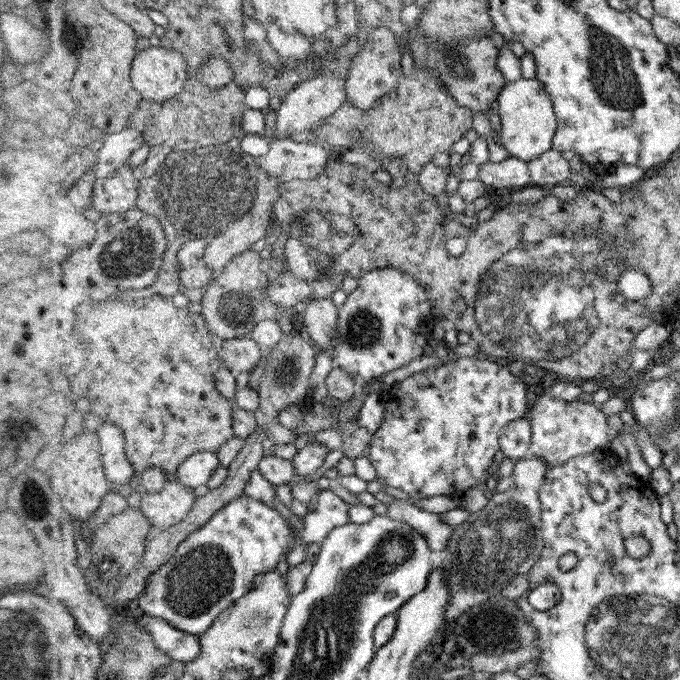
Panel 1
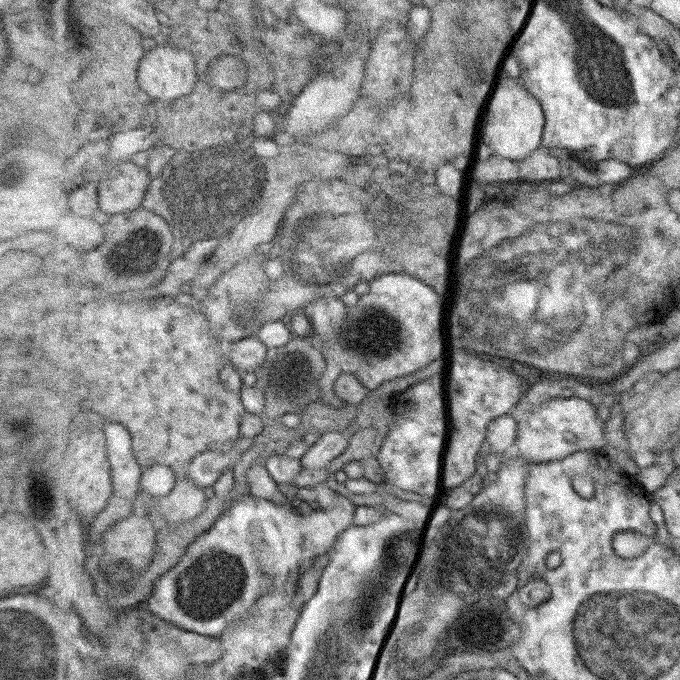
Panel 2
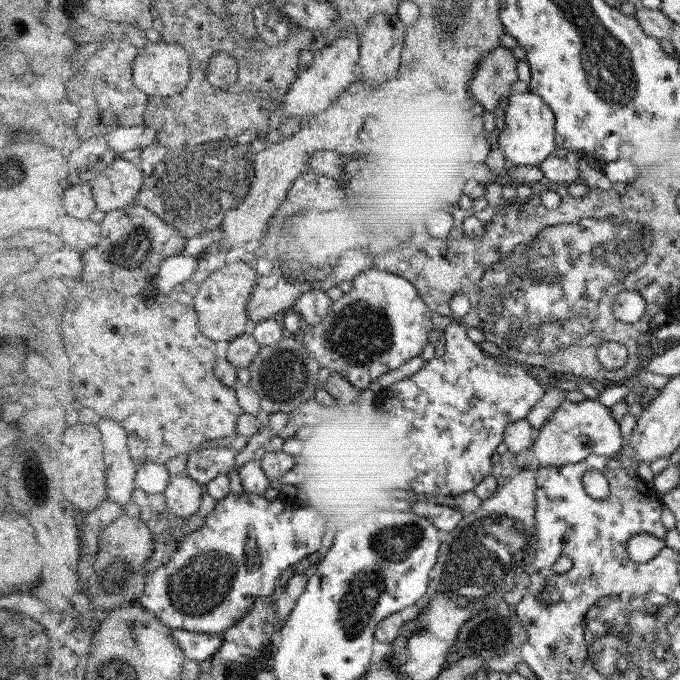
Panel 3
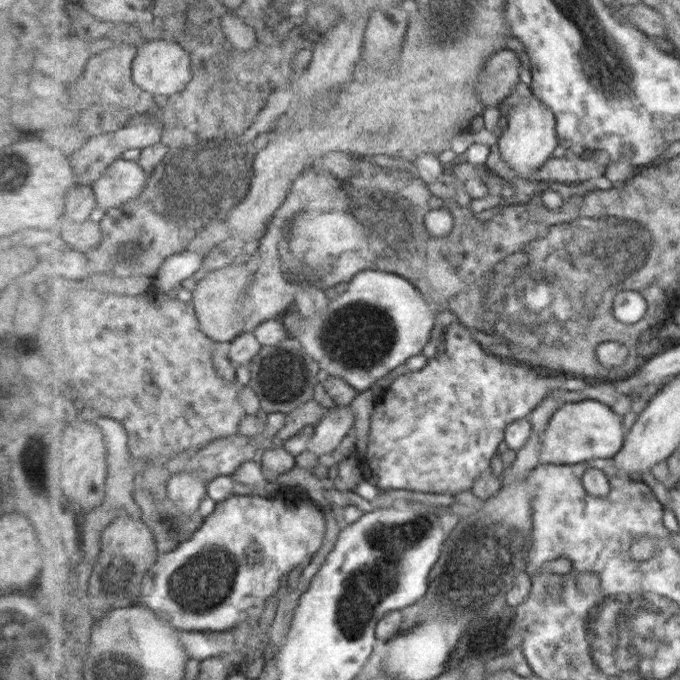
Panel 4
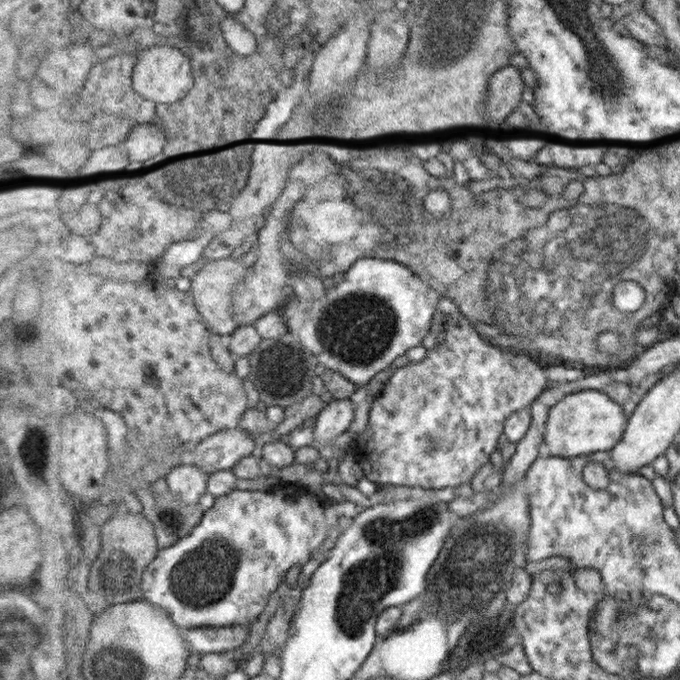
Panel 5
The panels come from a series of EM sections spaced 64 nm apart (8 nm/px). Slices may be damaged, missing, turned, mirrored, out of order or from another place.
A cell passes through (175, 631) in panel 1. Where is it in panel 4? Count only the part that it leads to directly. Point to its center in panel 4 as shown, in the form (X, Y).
(203, 645)

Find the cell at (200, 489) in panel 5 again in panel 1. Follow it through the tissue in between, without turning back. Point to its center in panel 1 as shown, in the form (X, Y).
(167, 509)

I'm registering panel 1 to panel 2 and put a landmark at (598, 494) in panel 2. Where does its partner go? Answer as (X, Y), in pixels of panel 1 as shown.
(611, 497)

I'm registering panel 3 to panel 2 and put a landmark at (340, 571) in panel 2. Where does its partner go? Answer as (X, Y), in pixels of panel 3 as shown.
(330, 568)

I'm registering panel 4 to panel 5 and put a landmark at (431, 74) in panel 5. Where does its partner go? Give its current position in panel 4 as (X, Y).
(429, 55)

